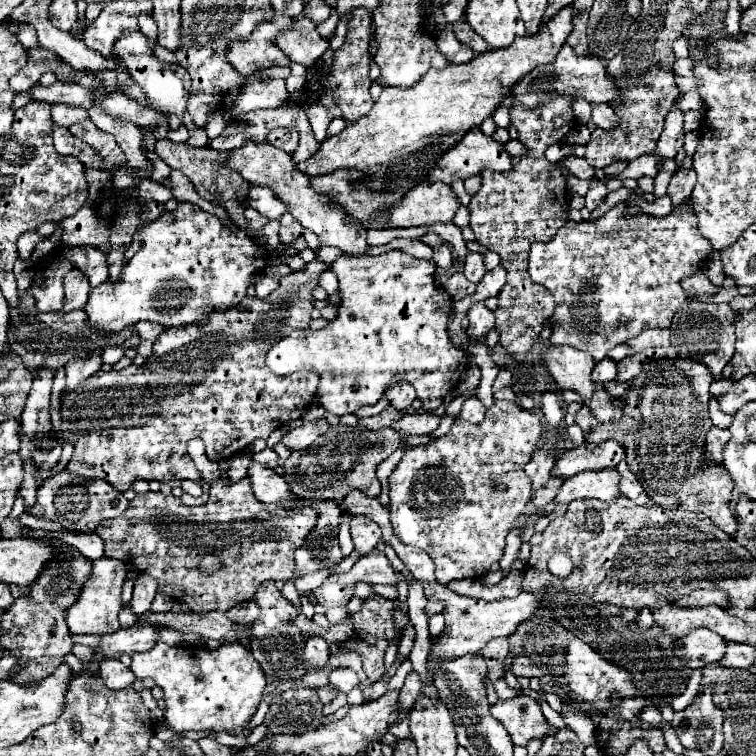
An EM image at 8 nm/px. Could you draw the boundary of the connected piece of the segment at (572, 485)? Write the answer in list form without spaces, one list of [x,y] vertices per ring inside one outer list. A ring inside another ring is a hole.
[[[600,470],[600,472],[586,472],[568,478],[560,492],[556,494],[556,502],[572,502],[576,498],[598,498],[602,502],[616,502],[620,496],[618,490],[618,470]]]

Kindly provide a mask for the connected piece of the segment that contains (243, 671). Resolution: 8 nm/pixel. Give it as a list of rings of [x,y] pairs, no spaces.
[[[158,642],[152,650],[132,656],[132,672],[138,678],[152,678],[164,690],[164,720],[174,730],[174,738],[166,744],[172,746],[184,732],[228,732],[240,734],[252,720],[262,690],[266,686],[264,672],[254,660],[250,650],[242,644],[224,644],[208,650],[204,646],[168,646]]]

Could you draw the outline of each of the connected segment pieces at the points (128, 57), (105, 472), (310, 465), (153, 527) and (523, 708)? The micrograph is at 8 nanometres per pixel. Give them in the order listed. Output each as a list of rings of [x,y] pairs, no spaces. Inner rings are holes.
[[[130,32],[130,34],[122,34],[122,38],[118,38],[116,46],[114,46],[118,58],[126,64],[128,70],[132,70],[134,80],[140,84],[142,92],[148,96],[148,106],[154,110],[160,110],[164,114],[174,114],[180,120],[184,118],[186,106],[188,106],[188,98],[190,98],[190,76],[188,72],[180,66],[180,64],[164,64],[160,62],[154,52],[148,48],[148,40],[142,32]]]
[[[314,256],[312,262],[308,262],[300,272],[290,272],[288,276],[282,276],[280,278],[280,284],[278,288],[266,296],[266,298],[252,298],[252,296],[244,296],[244,300],[234,306],[234,310],[226,310],[226,314],[210,314],[210,318],[206,318],[206,322],[196,322],[194,326],[172,326],[168,328],[166,332],[162,332],[156,342],[154,342],[154,352],[150,358],[146,358],[146,362],[142,366],[128,366],[120,372],[116,370],[110,370],[110,372],[98,372],[94,374],[88,382],[84,382],[82,386],[78,386],[64,402],[62,406],[62,436],[66,442],[74,442],[74,454],[68,462],[68,472],[74,472],[78,476],[84,476],[84,478],[102,478],[106,480],[112,488],[116,488],[118,492],[126,492],[134,480],[142,478],[142,480],[160,480],[160,482],[168,482],[168,484],[178,484],[180,480],[184,478],[190,478],[190,480],[200,480],[200,472],[196,470],[194,462],[190,460],[188,452],[186,452],[186,444],[192,440],[192,438],[202,438],[204,444],[206,444],[206,454],[210,460],[226,460],[230,458],[232,454],[244,450],[254,438],[268,438],[272,430],[284,426],[288,420],[296,420],[302,416],[304,408],[312,404],[314,400],[314,394],[316,394],[316,388],[318,388],[318,374],[316,372],[308,372],[308,378],[282,378],[278,374],[274,374],[268,366],[266,366],[266,352],[270,350],[270,346],[274,346],[274,342],[278,342],[278,338],[284,338],[284,334],[290,334],[292,330],[298,330],[298,328],[309,328],[311,318],[311,312],[314,310],[314,298],[312,298],[312,290],[318,286],[318,278],[324,270],[328,270],[330,266],[324,264],[318,256]]]
[[[332,426],[322,438],[304,452],[292,452],[284,462],[284,476],[290,490],[300,498],[338,500],[346,496],[346,490],[358,488],[368,496],[380,496],[380,480],[376,476],[378,464],[392,454],[408,438],[404,432],[396,432],[392,426],[380,430],[368,430],[362,426]]]
[[[246,476],[238,482],[230,478],[214,480],[210,484],[210,498],[204,506],[192,508],[174,500],[168,510],[168,498],[176,496],[164,496],[162,492],[138,494],[122,518],[100,522],[96,534],[104,540],[106,556],[146,572],[158,582],[160,594],[186,602],[200,614],[206,610],[220,610],[220,604],[216,608],[216,598],[220,598],[220,578],[224,578],[224,590],[234,594],[234,604],[250,600],[264,580],[288,582],[294,572],[294,550],[302,546],[304,536],[316,525],[316,510],[308,504],[288,510],[254,498],[250,478]],[[210,552],[226,558],[223,576],[202,576],[196,570],[198,560]]]
[[[518,696],[508,702],[494,704],[490,706],[490,714],[504,724],[512,742],[520,746],[526,746],[530,738],[544,736],[548,730],[540,704],[530,696]]]

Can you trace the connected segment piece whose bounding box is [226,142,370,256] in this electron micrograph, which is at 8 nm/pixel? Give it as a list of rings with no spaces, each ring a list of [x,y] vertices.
[[[246,142],[242,148],[236,148],[230,152],[226,166],[230,170],[236,170],[246,182],[250,184],[260,184],[260,186],[268,186],[272,188],[272,192],[288,204],[288,210],[292,212],[292,216],[308,230],[312,230],[318,240],[320,246],[336,246],[340,248],[344,254],[350,256],[364,256],[368,252],[368,242],[366,242],[366,230],[362,230],[362,224],[346,212],[346,208],[338,202],[332,200],[332,196],[324,194],[324,192],[316,192],[310,186],[310,176],[296,170],[294,162],[290,160],[290,154],[286,154],[284,150],[264,142],[264,144],[254,144],[254,142]]]

